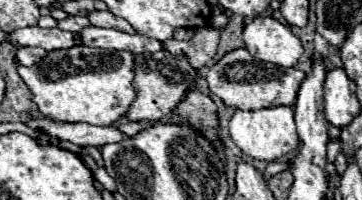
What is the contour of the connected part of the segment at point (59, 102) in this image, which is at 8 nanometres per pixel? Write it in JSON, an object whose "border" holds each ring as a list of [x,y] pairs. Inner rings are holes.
{"border":[[[71,47],[49,51],[47,57],[31,67],[17,67],[31,91],[41,115],[55,123],[113,125],[125,115],[133,101],[133,55],[129,51],[109,51],[95,47]]]}

